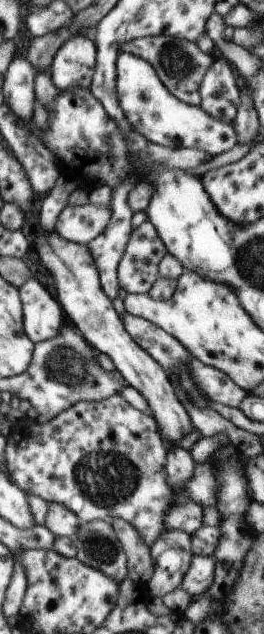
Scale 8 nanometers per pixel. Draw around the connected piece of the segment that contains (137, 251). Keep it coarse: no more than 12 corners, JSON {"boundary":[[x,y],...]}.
{"boundary":[[152,223],[133,229],[117,268],[119,288],[150,292],[166,247]]}

